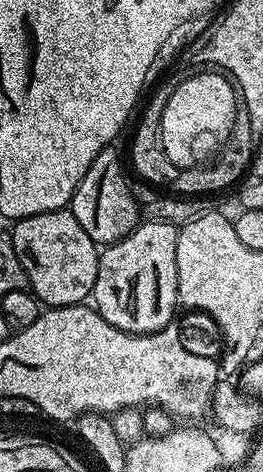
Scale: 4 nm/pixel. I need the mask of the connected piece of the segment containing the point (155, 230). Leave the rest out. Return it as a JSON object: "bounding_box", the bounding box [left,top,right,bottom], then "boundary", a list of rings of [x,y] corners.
{"bounding_box":[93,220,179,336],"boundary":[[[148,220],[136,224],[134,230],[115,244],[106,245],[99,253],[97,282],[93,293],[93,307],[117,330],[125,330],[140,336],[160,332],[168,327],[179,304],[179,283],[177,282],[177,238],[179,228],[163,221]]]}

